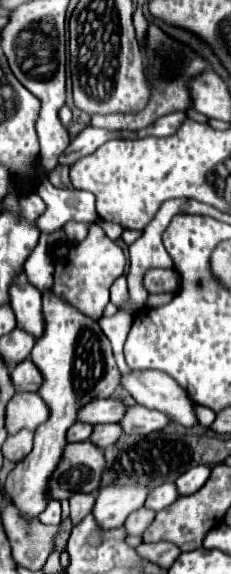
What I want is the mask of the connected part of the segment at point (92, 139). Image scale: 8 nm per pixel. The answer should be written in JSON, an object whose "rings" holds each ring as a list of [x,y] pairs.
{"rings":[[[87,127],[83,129],[73,141],[71,145],[59,155],[59,163],[61,165],[73,165],[79,157],[93,153],[97,147],[101,147],[105,143],[105,139],[111,139],[111,133],[97,129],[97,127]]]}

